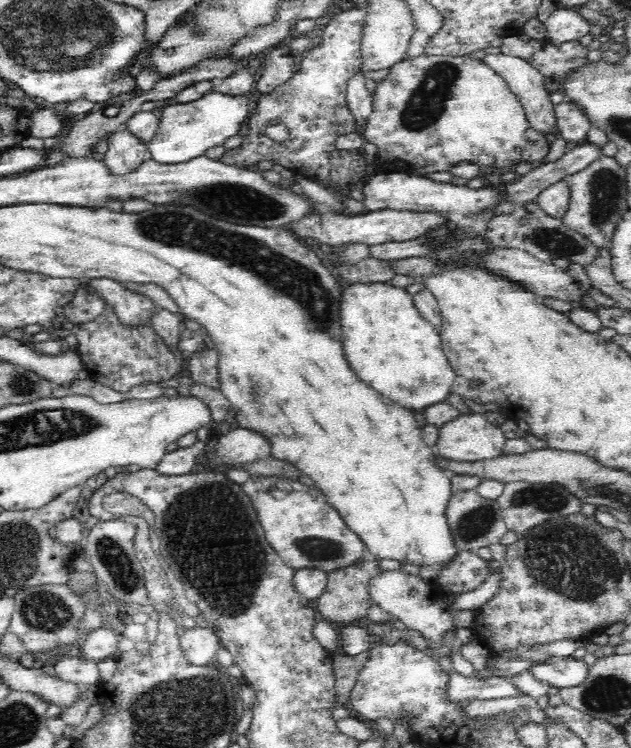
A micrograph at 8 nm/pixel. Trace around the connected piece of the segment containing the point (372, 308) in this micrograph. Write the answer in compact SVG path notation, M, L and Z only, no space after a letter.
M390 283L356 284L343 288L340 306L343 353L354 376L387 396L390 401L411 411L424 411L431 406L446 402L455 380L455 372L441 349L437 329L420 316L410 293Z

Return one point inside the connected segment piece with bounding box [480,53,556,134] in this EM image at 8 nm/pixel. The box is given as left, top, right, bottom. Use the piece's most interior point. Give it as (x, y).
(520, 76)

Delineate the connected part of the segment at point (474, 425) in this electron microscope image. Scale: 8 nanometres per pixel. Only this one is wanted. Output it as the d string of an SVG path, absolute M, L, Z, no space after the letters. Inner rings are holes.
M472 411L448 419L438 432L437 441L433 446L434 451L447 462L477 463L482 460L492 460L500 456L506 441L498 424L492 424L480 413Z

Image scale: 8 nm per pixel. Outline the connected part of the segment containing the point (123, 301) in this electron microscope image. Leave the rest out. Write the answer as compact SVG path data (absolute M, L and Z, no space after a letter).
M109 277L88 278L83 285L114 307L122 323L138 323L149 320L155 302L141 292L126 287L122 281Z

